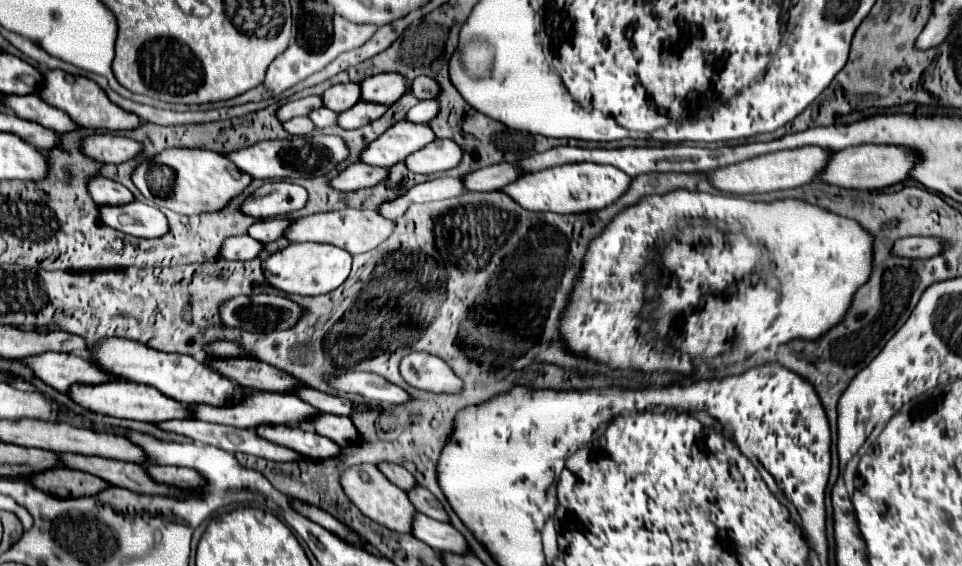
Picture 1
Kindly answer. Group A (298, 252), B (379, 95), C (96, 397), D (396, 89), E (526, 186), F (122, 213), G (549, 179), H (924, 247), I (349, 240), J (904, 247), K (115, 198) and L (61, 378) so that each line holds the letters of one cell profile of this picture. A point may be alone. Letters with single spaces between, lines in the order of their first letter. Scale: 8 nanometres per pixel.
A
B D
C
E G
F
H J
I
K
L

